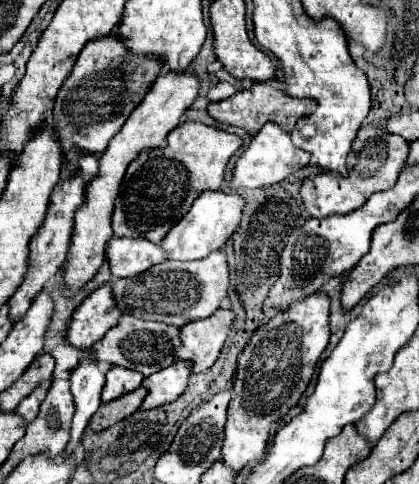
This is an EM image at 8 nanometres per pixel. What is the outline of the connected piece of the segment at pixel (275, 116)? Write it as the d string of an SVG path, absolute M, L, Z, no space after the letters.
M253 82L251 88L247 88L247 90L241 90L219 102L211 102L209 114L219 122L227 122L227 124L247 130L249 134L257 134L257 130L267 122L279 122L287 132L291 132L295 122L299 118L311 114L315 108L317 108L317 102L313 98L293 98L293 96L285 94L283 90L273 88L269 82Z

